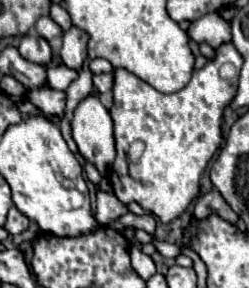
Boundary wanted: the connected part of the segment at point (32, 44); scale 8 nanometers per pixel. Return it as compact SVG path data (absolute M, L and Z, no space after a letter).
M28 33L20 39L18 45L18 53L38 65L48 65L52 61L52 49L48 45L48 41L36 33Z

